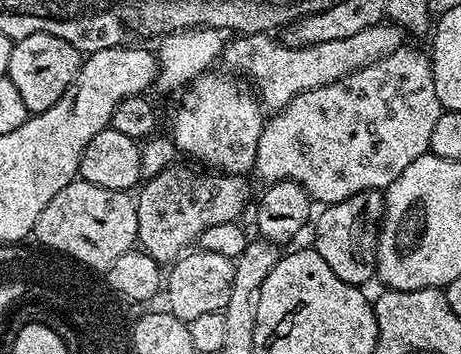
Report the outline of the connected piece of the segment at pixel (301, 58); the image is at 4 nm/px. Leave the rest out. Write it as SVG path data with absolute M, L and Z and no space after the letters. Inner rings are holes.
M385 22L356 33L356 37L348 37L344 41L314 43L310 47L288 47L281 41L273 43L270 38L271 36L266 33L243 34L235 38L238 39L235 43L234 40L227 42L224 52L224 63L231 67L229 70L239 71L239 73L234 72L239 76L247 75L256 91L258 86L257 94L260 96L261 106L266 109L285 107L292 97L310 91L314 87L333 83L343 75L349 75L353 70L374 63L388 52L403 46L404 43L403 32Z

